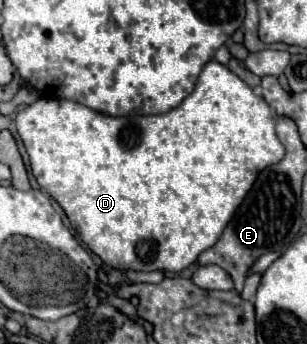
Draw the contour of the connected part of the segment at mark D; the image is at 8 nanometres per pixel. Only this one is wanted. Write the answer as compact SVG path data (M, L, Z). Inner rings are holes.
M211 60L209 64L205 64L205 68L201 70L199 80L195 84L195 90L183 100L181 106L177 106L175 110L169 110L167 114L113 118L113 116L99 114L91 108L85 108L83 104L73 102L73 100L39 98L37 102L33 102L33 104L25 106L21 112L17 112L17 132L19 132L19 136L25 144L25 150L29 154L33 176L37 178L39 186L45 192L49 192L59 202L59 206L65 210L65 214L67 214L73 230L81 238L81 242L91 252L95 252L107 266L123 268L123 270L137 270L137 272L151 272L151 270L181 272L181 270L189 268L191 264L195 264L197 256L203 250L211 248L219 240L225 224L231 220L231 216L235 214L235 210L239 208L243 198L247 196L249 188L257 180L257 174L263 168L281 162L285 156L285 148L275 134L275 118L273 118L269 104L261 96L257 96L241 78L237 78L227 66L219 64L217 60Z

